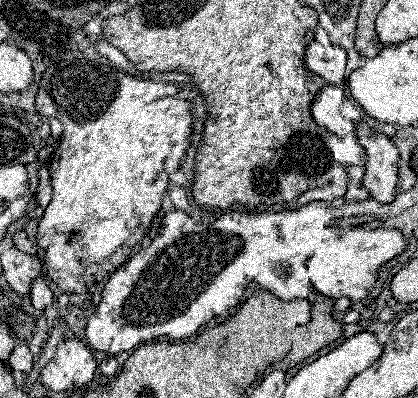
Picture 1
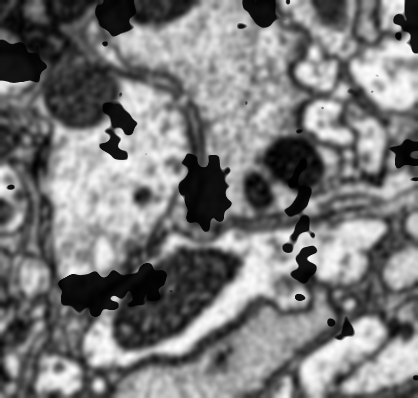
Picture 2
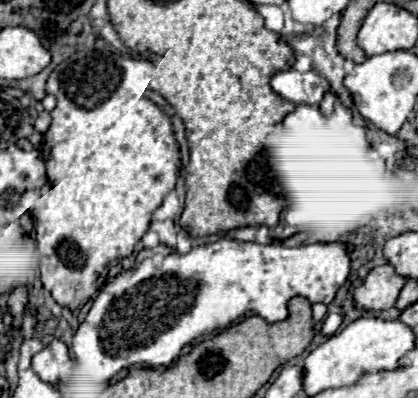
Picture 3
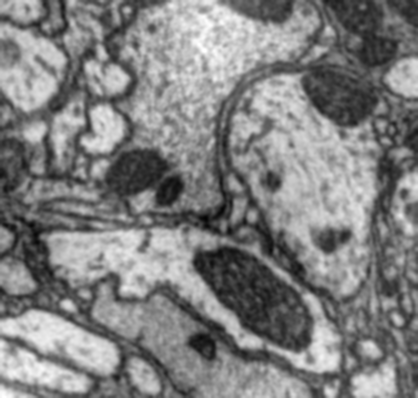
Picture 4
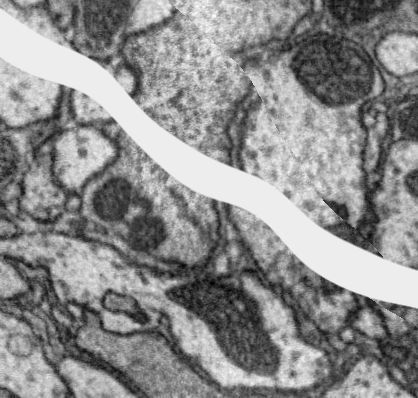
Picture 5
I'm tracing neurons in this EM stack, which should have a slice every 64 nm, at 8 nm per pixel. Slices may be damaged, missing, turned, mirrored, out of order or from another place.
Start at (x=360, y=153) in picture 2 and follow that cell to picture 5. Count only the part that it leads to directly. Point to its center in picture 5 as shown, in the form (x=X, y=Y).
(x=44, y=198)

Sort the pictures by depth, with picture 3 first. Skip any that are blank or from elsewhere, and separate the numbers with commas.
3, 4, 2, 1, 5

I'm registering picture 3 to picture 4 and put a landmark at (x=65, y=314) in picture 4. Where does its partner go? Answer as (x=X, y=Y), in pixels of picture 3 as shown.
(x=339, y=331)

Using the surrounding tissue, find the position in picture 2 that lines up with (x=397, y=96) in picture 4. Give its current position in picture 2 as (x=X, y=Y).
(x=24, y=90)

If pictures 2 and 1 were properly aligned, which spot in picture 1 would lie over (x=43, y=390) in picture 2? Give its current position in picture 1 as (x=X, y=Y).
(x=54, y=382)

